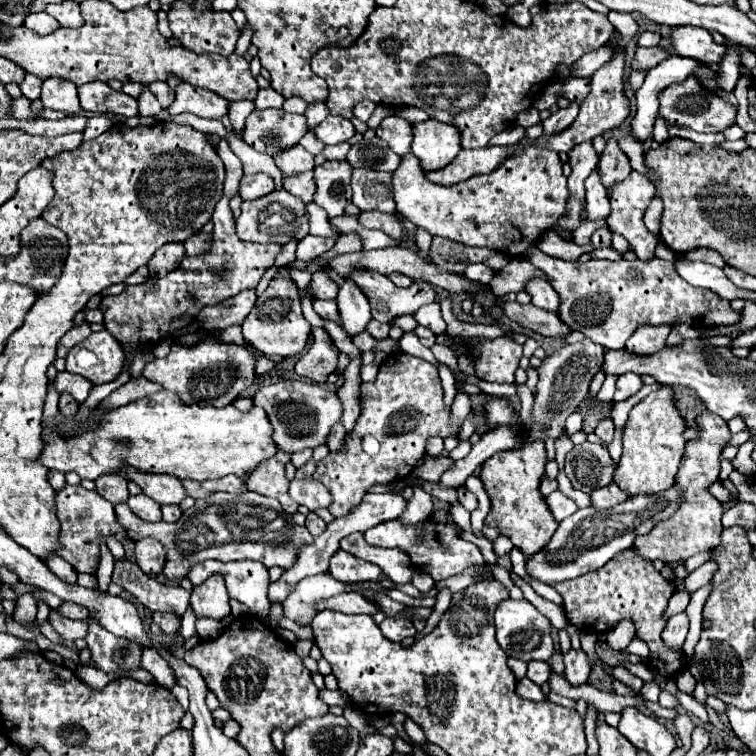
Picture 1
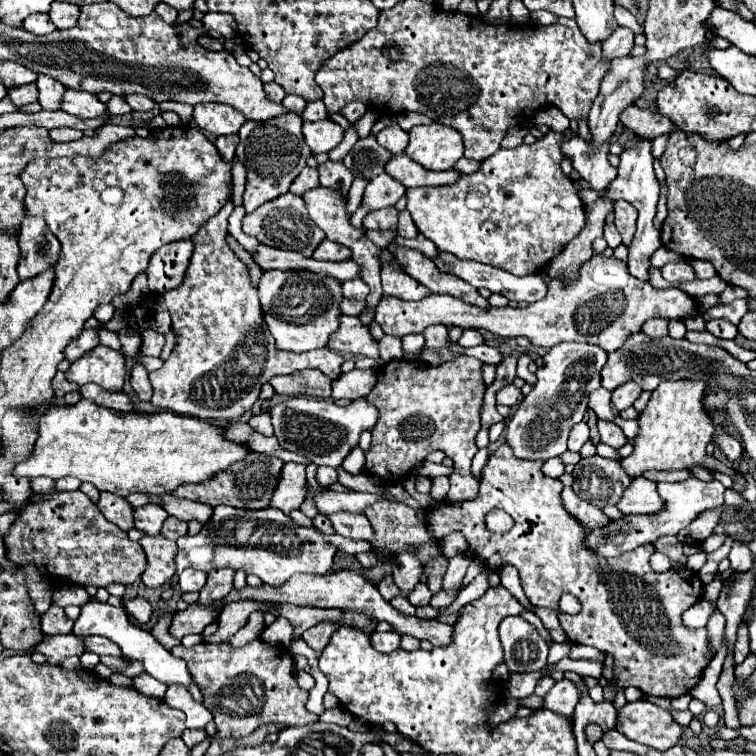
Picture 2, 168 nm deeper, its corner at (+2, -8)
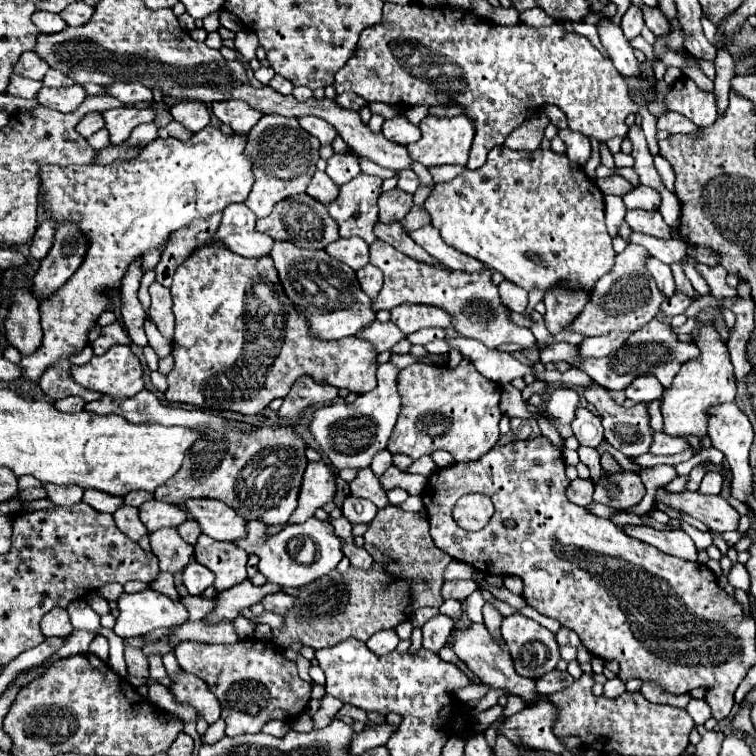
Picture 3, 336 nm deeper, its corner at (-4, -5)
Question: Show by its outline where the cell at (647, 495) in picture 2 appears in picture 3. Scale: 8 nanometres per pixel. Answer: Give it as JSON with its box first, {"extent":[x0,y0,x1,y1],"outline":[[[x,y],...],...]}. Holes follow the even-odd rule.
{"extent":[655,489,741,533],"outline":[[[659,489],[655,499],[675,507],[679,513],[687,513],[699,519],[701,523],[705,523],[709,529],[717,533],[737,531],[741,515],[721,495],[703,495],[697,491],[695,493],[685,491],[685,493],[671,495],[671,493],[665,493],[665,489]]]}

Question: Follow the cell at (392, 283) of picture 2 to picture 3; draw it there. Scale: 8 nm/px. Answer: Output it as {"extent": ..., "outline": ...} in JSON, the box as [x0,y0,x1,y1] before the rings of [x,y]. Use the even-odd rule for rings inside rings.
{"extent":[369,239,533,347],"outline":[[[375,239],[369,245],[371,251],[371,263],[379,269],[383,269],[385,285],[379,293],[379,297],[373,301],[373,309],[393,309],[403,303],[415,303],[415,305],[433,305],[443,311],[447,311],[453,319],[453,329],[463,335],[477,339],[485,343],[487,347],[499,347],[503,343],[521,343],[525,347],[533,347],[533,333],[527,327],[519,327],[511,323],[509,309],[503,305],[499,297],[497,285],[491,281],[491,269],[485,267],[477,273],[467,271],[453,271],[447,267],[433,267],[425,265],[421,261],[413,261],[411,257],[399,253],[393,245]]]}

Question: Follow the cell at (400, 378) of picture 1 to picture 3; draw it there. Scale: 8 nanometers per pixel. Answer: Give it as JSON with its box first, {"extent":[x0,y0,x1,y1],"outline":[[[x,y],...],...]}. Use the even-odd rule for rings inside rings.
{"extent":[387,359,501,461],"outline":[[[463,359],[457,369],[425,363],[409,365],[401,371],[399,393],[403,399],[403,411],[389,439],[387,449],[391,453],[419,459],[443,449],[451,453],[455,461],[475,461],[493,449],[501,437],[501,387],[493,385],[493,381],[485,381],[485,377],[473,369],[471,361]]]}

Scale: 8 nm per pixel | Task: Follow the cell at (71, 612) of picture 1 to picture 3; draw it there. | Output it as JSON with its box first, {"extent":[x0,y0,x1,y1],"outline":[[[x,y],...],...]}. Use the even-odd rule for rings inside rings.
{"extent":[41,607,73,637],"outline":[[[57,607],[57,609],[51,609],[49,613],[45,613],[41,619],[41,631],[45,637],[67,637],[73,631],[67,609]]]}

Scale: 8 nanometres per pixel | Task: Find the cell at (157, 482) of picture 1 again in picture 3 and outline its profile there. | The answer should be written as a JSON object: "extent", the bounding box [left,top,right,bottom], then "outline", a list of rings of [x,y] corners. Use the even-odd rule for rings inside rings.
{"extent":[183,501,247,541],"outline":[[[187,501],[183,507],[201,525],[203,533],[217,541],[237,541],[247,535],[247,521],[221,501]]]}

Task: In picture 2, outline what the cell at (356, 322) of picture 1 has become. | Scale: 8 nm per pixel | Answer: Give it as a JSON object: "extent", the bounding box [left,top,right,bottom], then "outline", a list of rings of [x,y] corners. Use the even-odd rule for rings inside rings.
{"extent":[343,280,369,300],"outline":[[[349,280],[347,284],[343,284],[343,296],[345,298],[355,298],[355,300],[365,300],[369,294],[367,284],[363,284],[363,280]]]}

